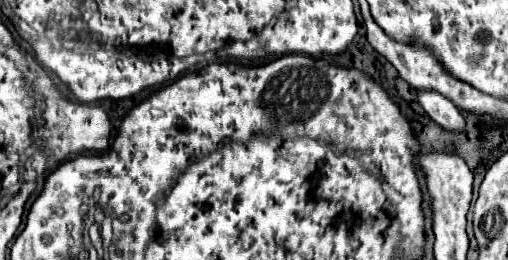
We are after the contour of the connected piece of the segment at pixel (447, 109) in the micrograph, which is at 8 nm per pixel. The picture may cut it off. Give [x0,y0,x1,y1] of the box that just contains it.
[419,90,465,132]

